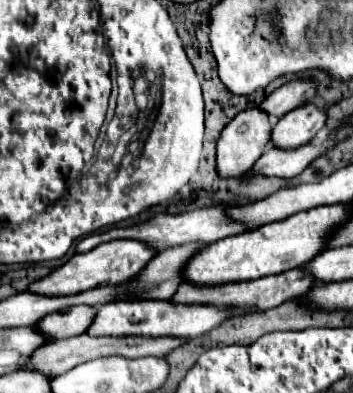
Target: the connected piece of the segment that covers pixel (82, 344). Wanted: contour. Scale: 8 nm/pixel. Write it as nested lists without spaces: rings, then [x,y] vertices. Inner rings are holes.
[[[76,335],[72,339],[58,339],[58,341],[48,341],[44,345],[40,345],[34,353],[32,359],[28,359],[28,371],[38,371],[44,377],[58,377],[62,373],[66,373],[68,369],[98,359],[98,357],[108,357],[108,355],[120,355],[120,357],[142,357],[142,355],[156,355],[156,357],[164,357],[168,355],[172,349],[176,349],[180,343],[184,343],[186,339],[174,339],[174,337],[158,337],[158,339],[150,339],[150,337],[90,337],[90,335]]]

